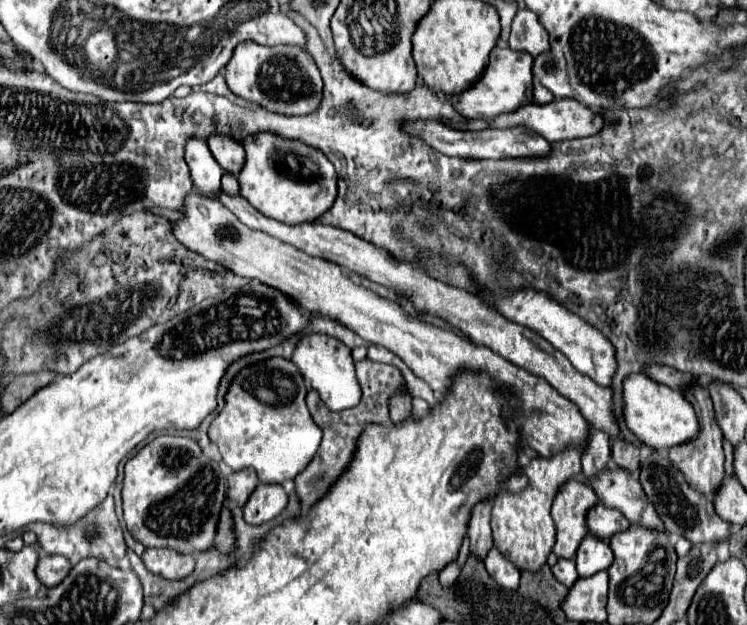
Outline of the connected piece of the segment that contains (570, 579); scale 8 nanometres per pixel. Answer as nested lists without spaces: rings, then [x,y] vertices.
[[[558,559],[558,563],[552,567],[552,573],[554,573],[554,577],[556,577],[562,585],[566,585],[568,589],[578,581],[576,565],[574,565],[574,561],[570,561],[570,559]]]

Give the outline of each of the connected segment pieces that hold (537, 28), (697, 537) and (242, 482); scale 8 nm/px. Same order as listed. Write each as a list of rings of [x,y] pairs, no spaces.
[[[518,11],[512,21],[512,33],[510,33],[510,47],[516,51],[526,51],[532,57],[538,57],[540,53],[550,51],[550,37],[548,31],[540,25],[538,15],[532,11]]]
[[[642,449],[642,467],[640,467],[640,483],[646,497],[654,503],[656,511],[666,523],[666,529],[676,537],[686,537],[690,543],[724,543],[730,537],[730,525],[722,521],[710,499],[704,499],[702,493],[694,491],[684,477],[670,465],[668,453],[660,451],[646,451]]]
[[[242,469],[242,471],[228,475],[228,493],[226,495],[232,503],[242,507],[248,501],[250,493],[256,489],[256,485],[258,485],[256,471],[254,469]]]

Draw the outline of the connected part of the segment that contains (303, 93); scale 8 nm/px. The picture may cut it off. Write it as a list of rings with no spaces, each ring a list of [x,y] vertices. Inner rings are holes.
[[[240,43],[226,65],[226,83],[230,91],[242,99],[254,101],[278,115],[298,117],[314,113],[322,103],[324,83],[314,59],[298,45],[262,47],[258,43]]]

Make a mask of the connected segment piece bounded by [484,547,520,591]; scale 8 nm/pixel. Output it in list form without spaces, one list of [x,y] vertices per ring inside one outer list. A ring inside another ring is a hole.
[[[494,547],[490,549],[490,555],[486,557],[484,563],[486,563],[486,571],[498,583],[498,587],[502,587],[506,591],[516,591],[518,589],[518,583],[520,583],[518,569],[510,561],[502,559],[502,555]]]

